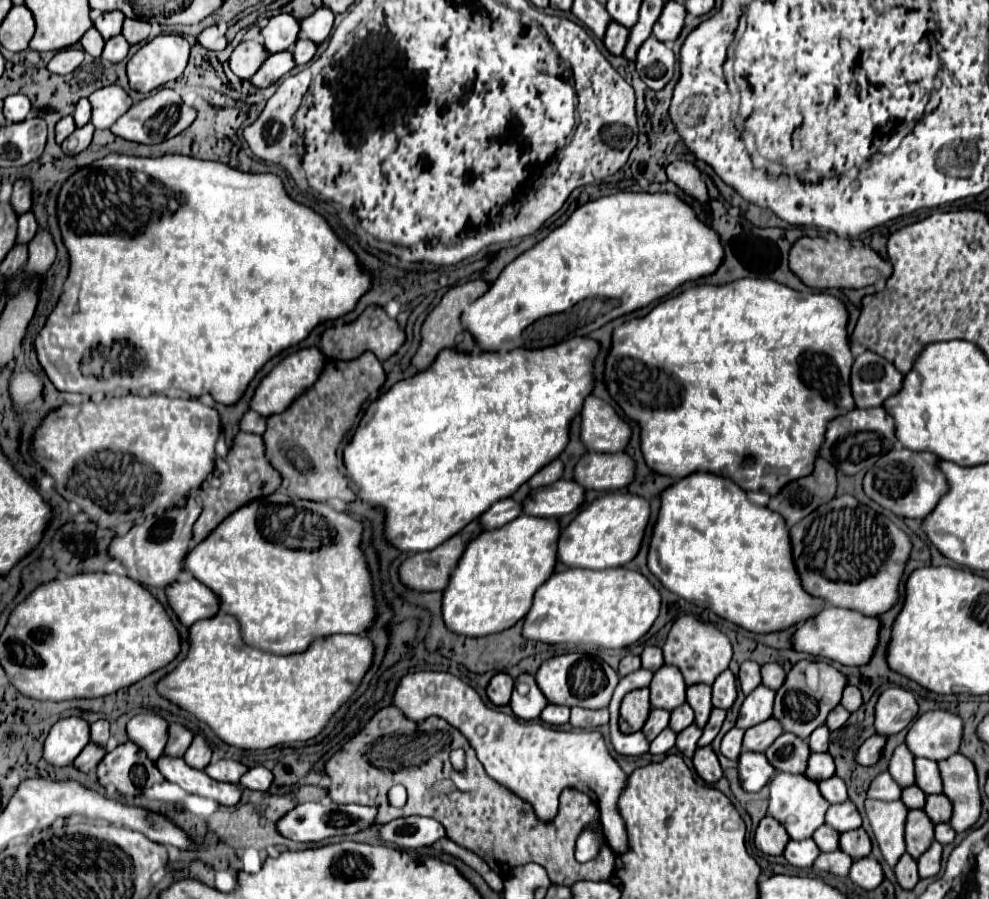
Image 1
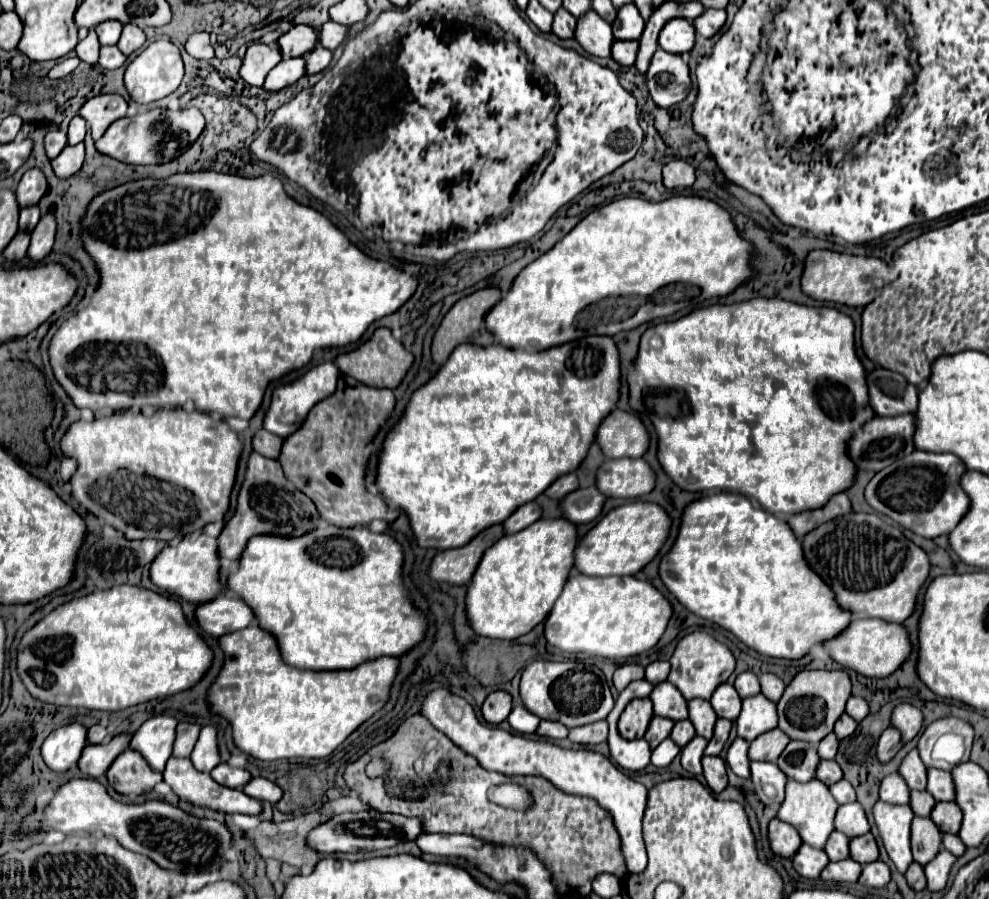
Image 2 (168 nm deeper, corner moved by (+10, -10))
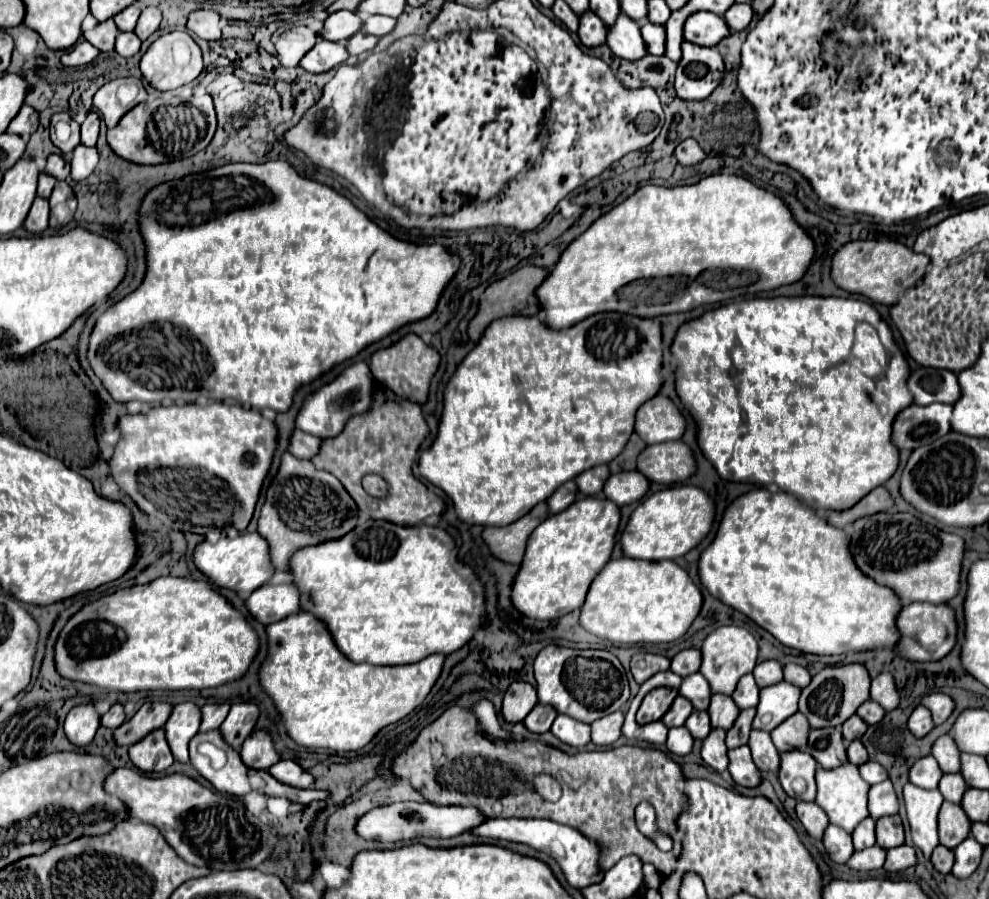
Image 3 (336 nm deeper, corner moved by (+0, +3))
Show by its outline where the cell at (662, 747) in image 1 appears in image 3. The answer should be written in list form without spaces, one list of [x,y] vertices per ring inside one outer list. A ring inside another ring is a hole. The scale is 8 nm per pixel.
[[[673,727],[669,729],[667,751],[673,755],[687,755],[693,747],[693,737],[687,727]]]

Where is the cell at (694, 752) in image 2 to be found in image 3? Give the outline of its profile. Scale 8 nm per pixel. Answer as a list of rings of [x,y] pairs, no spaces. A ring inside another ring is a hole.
[[[713,729],[709,733],[709,737],[703,741],[703,749],[701,749],[701,757],[707,765],[711,765],[715,771],[723,773],[729,765],[727,761],[727,745],[725,745],[725,729]]]

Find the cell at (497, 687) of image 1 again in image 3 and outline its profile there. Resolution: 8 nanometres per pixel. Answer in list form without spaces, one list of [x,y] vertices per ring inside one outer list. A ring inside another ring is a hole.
[[[515,681],[503,697],[503,717],[507,723],[519,723],[539,703],[535,687],[525,681]]]

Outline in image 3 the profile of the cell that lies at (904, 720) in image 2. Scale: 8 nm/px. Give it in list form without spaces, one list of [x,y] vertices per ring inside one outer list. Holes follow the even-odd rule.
[[[931,693],[931,695],[923,697],[923,705],[933,711],[935,725],[945,723],[949,719],[949,715],[953,713],[953,709],[955,709],[955,701],[945,693]]]

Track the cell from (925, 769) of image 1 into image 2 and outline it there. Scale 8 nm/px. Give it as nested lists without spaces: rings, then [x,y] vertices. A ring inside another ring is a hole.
[[[927,768],[927,788],[925,790],[931,792],[931,796],[935,796],[937,802],[945,802],[945,800],[955,798],[951,774],[937,770],[937,768]]]

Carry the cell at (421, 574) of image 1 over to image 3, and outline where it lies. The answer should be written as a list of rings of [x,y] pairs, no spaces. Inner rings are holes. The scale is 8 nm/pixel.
[[[539,503],[531,513],[521,517],[519,521],[505,527],[487,527],[483,531],[483,539],[491,547],[491,553],[507,563],[521,563],[521,555],[525,555],[525,543],[533,529],[539,523],[549,519],[547,503]]]

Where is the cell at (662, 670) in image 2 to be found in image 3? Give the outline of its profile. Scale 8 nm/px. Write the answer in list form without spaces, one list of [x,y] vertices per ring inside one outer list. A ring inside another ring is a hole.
[[[685,649],[671,659],[671,671],[681,677],[697,673],[699,667],[701,667],[701,651],[699,649]]]

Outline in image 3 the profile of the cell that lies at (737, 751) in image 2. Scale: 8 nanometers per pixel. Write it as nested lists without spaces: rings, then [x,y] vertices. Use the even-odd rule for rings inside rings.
[[[751,731],[751,739],[749,739],[749,747],[753,753],[753,761],[757,763],[757,767],[761,771],[777,771],[777,767],[781,765],[779,759],[779,751],[771,741],[771,735],[765,731]]]

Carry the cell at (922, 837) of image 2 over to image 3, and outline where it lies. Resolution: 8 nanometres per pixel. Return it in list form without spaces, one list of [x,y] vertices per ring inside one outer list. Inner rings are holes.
[[[945,801],[939,811],[939,839],[941,845],[955,849],[961,841],[969,837],[971,819],[965,817],[965,811],[961,805]]]

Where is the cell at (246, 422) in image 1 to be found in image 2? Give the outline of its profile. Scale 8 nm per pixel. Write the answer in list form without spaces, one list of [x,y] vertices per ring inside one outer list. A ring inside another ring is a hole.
[[[259,430],[259,432],[253,436],[253,450],[259,452],[261,456],[277,458],[277,456],[279,456],[281,442],[283,442],[281,436],[275,436],[275,434],[267,432],[267,430]]]

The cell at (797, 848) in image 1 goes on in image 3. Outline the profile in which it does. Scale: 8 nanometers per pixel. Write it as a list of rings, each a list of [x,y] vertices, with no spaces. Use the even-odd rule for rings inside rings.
[[[835,825],[827,827],[823,841],[825,841],[825,847],[835,863],[847,863],[855,851],[851,833],[841,831],[841,827],[835,827]]]

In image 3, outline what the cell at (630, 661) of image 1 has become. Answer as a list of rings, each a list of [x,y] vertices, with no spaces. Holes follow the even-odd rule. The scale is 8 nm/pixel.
[[[637,653],[631,657],[631,673],[635,677],[635,681],[641,685],[645,683],[649,677],[653,677],[659,671],[669,669],[669,659],[661,657],[661,655],[653,655],[653,653]]]

